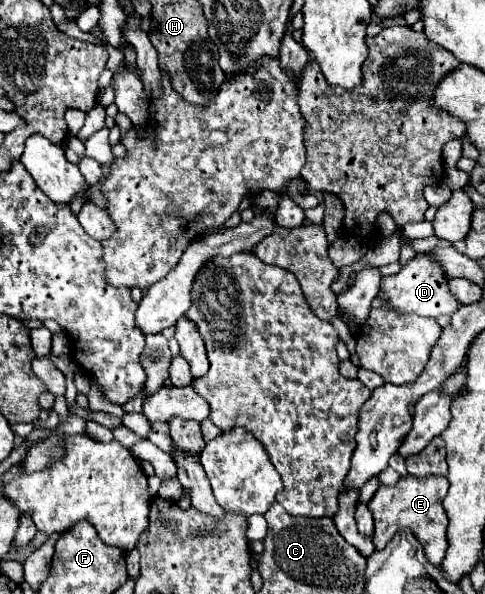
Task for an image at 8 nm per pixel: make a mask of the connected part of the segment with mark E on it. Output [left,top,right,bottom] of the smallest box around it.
[368,476,450,566]

